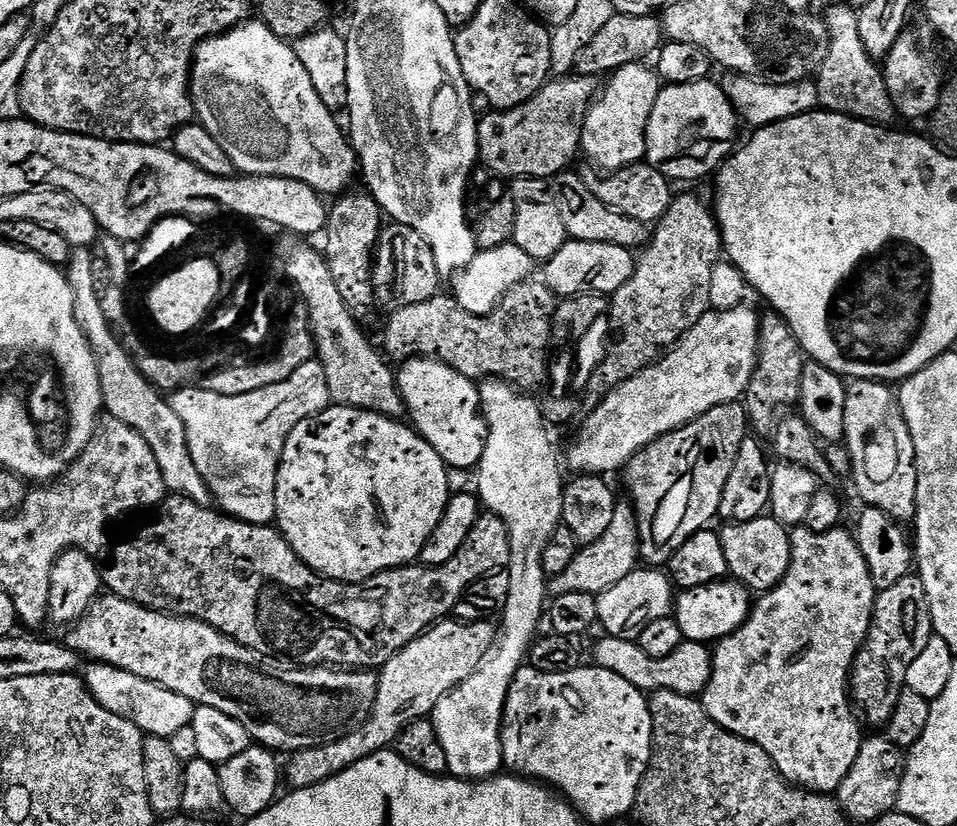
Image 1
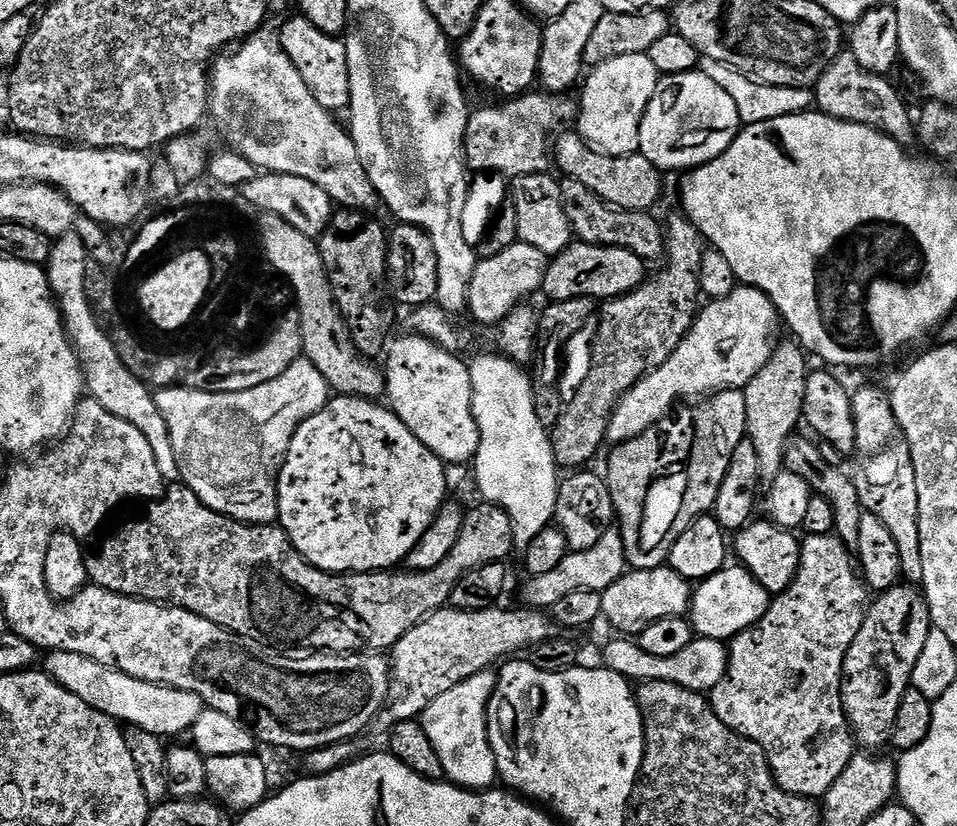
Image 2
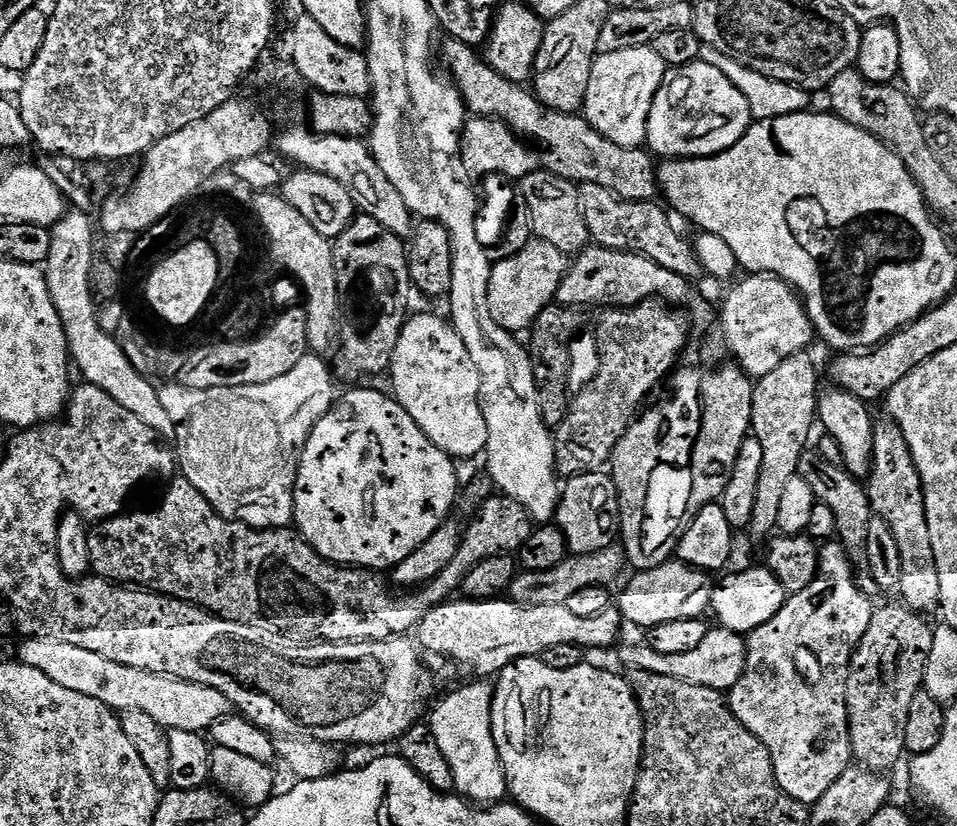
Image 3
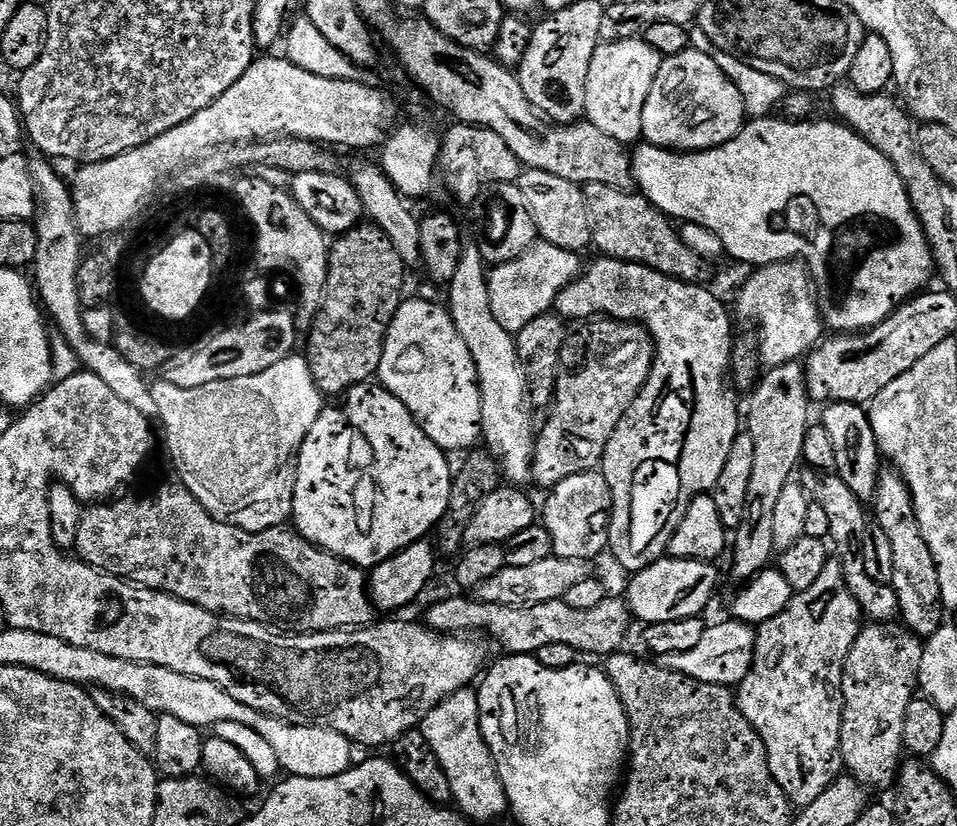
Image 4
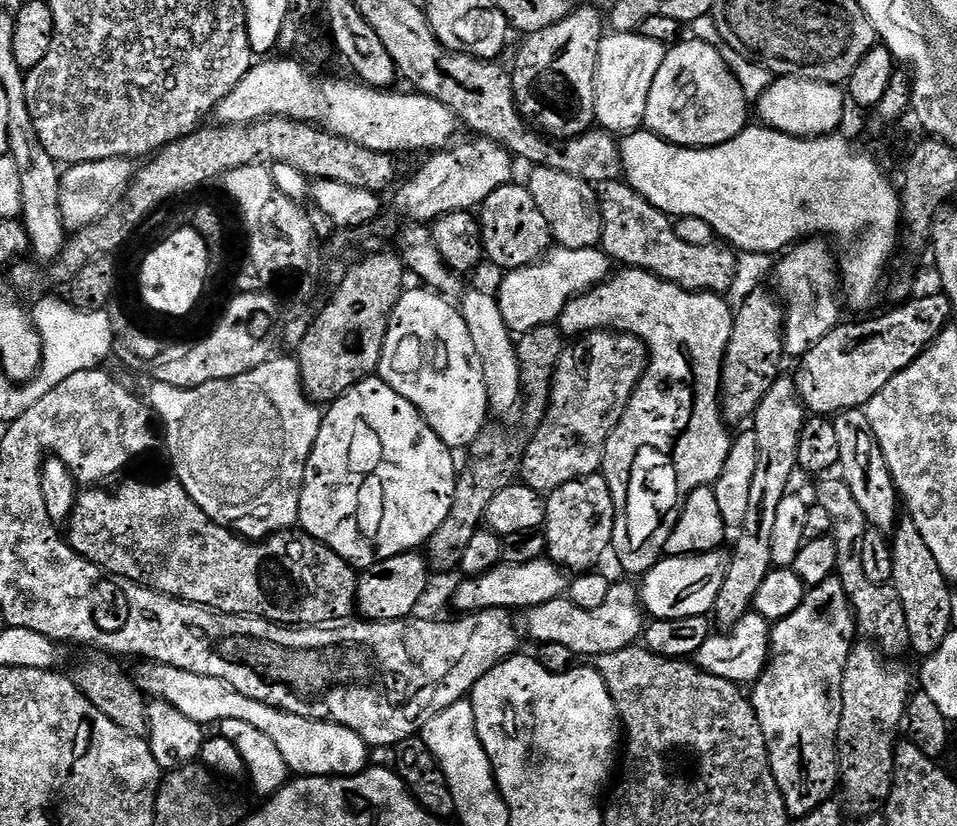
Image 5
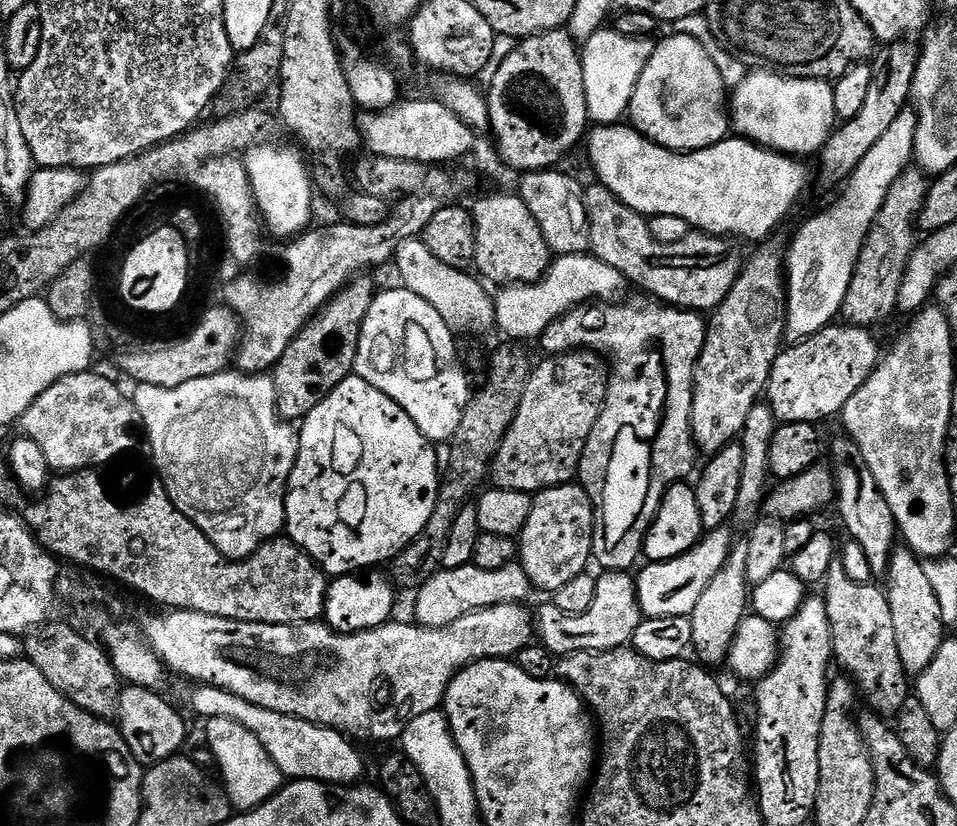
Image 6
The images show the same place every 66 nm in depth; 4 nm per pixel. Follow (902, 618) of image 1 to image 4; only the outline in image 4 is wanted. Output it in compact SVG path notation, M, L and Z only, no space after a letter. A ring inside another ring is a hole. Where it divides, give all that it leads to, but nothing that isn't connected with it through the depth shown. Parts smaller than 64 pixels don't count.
M869 623L861 627L844 663L842 678L844 713L840 731L840 759L847 775L853 776L865 790L872 791L873 788L876 792L884 792L897 783L898 769L902 764L900 751L903 753L906 748L907 707L918 692L924 653L921 637L915 636L903 626L894 627L885 626L883 623Z

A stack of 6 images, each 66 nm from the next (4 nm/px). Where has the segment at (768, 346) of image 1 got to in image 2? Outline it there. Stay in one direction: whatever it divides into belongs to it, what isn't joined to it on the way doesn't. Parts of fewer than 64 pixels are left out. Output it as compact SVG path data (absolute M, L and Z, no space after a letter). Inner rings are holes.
M777 343L774 354L766 362L766 366L762 366L762 370L758 370L758 374L754 374L754 378L742 389L746 400L746 418L748 419L746 436L751 440L754 450L758 450L758 470L760 471L760 479L764 482L771 482L778 478L784 468L784 448L788 440L799 429L796 427L799 426L800 419L803 416L805 419L806 416L804 399L806 398L806 382L810 371L809 357L799 343L791 343Z

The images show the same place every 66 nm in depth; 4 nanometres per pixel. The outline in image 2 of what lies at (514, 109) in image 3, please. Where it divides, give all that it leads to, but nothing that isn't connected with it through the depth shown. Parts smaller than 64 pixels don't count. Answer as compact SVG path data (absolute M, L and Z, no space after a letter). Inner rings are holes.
M564 130L555 137L554 164L564 171L563 175L567 179L582 182L582 186L589 188L594 195L602 198L613 208L631 212L652 212L660 200L660 191L664 188L663 182L660 181L662 172L641 154L607 156L596 151L591 144L587 144L576 130Z

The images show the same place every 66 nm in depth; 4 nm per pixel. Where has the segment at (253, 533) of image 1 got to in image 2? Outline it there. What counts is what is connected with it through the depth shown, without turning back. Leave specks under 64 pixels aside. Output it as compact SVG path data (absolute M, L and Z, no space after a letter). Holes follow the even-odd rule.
M173 483L165 491L164 495L149 508L152 509L149 510L148 516L134 521L133 524L126 525L125 528L118 529L101 546L100 553L96 556L96 564L95 560L89 563L88 578L95 587L105 588L123 596L134 596L137 600L151 600L154 604L166 604L174 608L185 608L187 612L198 614L218 626L222 626L226 631L236 633L237 636L245 636L251 640L260 640L263 637L265 641L275 642L280 646L285 646L284 644L297 644L300 647L297 649L300 650L319 650L321 652L338 652L341 654L349 652L363 653L365 650L372 654L387 653L400 641L402 634L414 630L414 626L418 626L418 622L422 622L432 612L445 607L448 604L448 599L454 590L454 586L458 586L460 579L466 574L470 574L470 570L481 568L487 564L498 564L507 561L509 559L507 556L511 554L512 548L514 549L516 544L512 523L506 514L506 510L502 510L497 504L480 502L477 508L471 509L469 507L465 511L462 534L458 534L458 542L454 542L454 550L450 550L450 554L446 554L446 558L442 558L442 562L438 562L438 566L434 566L434 570L426 570L425 572L385 570L383 572L345 572L337 574L335 572L323 572L321 568L316 568L313 564L309 564L304 559L304 555L294 547L292 539L285 534L283 528L275 523L243 524L240 520L231 520L228 516L223 516L220 512L215 512L206 507L196 497L194 490L190 490L183 483Z

